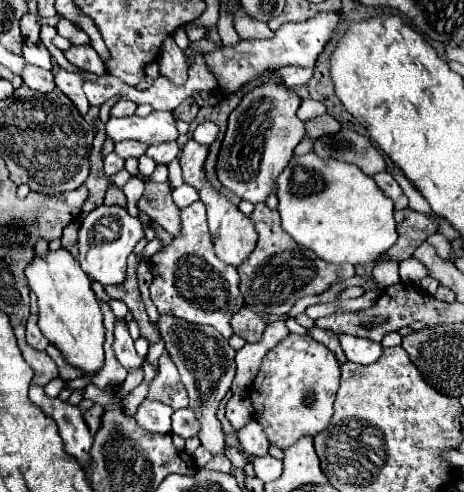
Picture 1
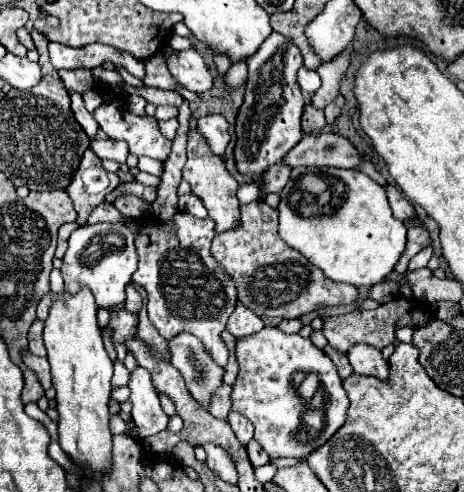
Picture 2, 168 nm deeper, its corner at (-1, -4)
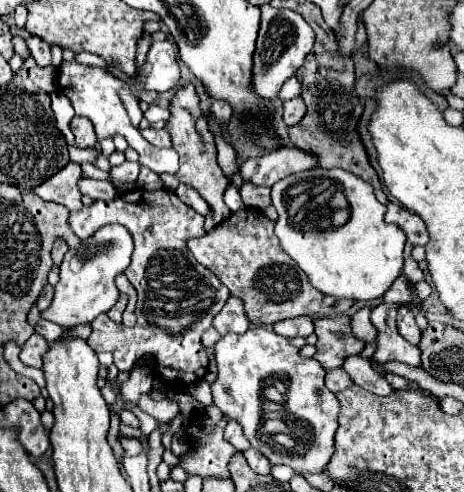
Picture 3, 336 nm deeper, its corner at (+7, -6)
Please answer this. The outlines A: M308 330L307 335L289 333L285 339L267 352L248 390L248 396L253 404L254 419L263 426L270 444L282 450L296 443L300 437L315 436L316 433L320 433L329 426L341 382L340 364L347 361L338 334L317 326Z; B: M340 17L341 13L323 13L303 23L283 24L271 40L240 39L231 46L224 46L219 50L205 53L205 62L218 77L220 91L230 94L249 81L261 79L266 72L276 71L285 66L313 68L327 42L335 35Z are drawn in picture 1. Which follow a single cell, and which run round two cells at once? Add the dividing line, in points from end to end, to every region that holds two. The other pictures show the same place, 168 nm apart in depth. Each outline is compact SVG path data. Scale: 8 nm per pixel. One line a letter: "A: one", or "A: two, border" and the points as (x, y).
A: two, border (307, 335), (324, 344), (340, 363)
B: one

